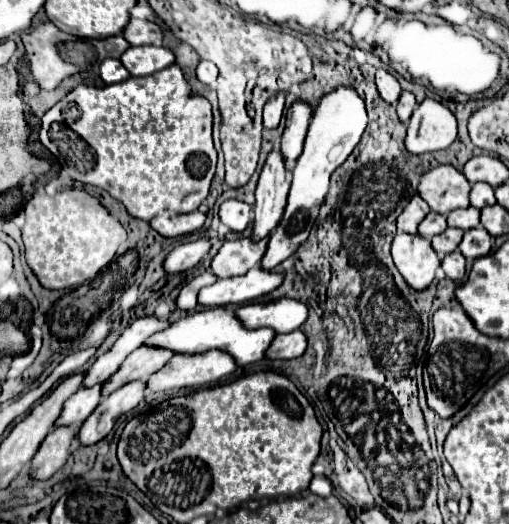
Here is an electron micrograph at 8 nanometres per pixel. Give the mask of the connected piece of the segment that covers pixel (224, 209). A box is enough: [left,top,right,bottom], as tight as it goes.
[219,199,251,231]

